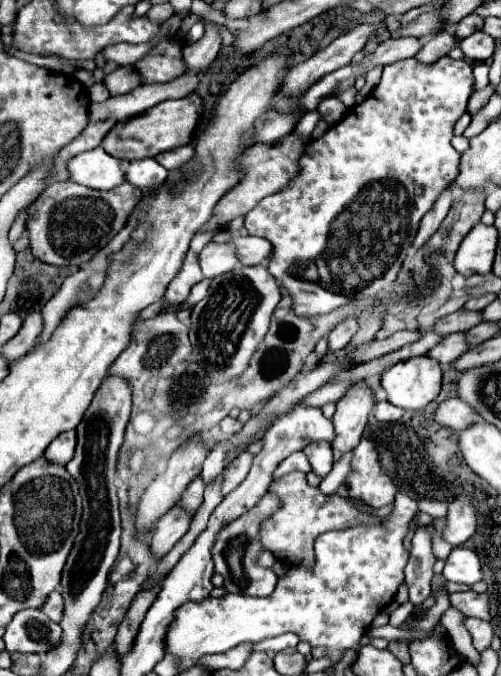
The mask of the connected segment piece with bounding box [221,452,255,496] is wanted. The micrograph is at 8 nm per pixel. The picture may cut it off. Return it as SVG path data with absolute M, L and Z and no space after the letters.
M243 452L239 458L235 458L233 460L233 464L227 468L227 472L225 472L225 482L223 482L223 486L221 486L221 492L223 492L223 496L225 494L229 494L235 486L239 486L243 480L245 480L245 476L247 476L247 472L249 472L249 468L251 468L251 462L253 462L253 454L251 452Z

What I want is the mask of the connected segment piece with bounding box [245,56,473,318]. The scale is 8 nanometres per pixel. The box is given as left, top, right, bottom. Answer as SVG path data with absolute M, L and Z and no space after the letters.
M447 56L447 58L441 58L433 64L423 64L415 58L407 58L407 60L399 60L399 62L389 64L387 68L383 68L383 76L381 76L379 84L373 88L375 94L371 94L363 104L357 104L353 110L349 110L349 114L341 122L333 124L321 138L313 140L307 146L307 154L299 160L299 176L293 180L293 184L287 186L287 190L277 192L275 196L263 198L263 202L259 202L259 206L255 206L245 216L247 232L251 236L261 236L261 238L269 240L271 246L275 246L275 254L271 254L271 262L267 262L267 270L293 296L295 312L299 316L309 318L309 316L325 314L325 312L331 312L339 306L349 304L351 300L355 300L355 294L357 294L361 280L363 282L375 280L375 296L395 280L395 276L405 260L405 254L407 254L409 246L413 244L413 238L415 238L417 228L419 228L419 220L423 218L423 214L427 210L431 210L439 192L443 188L447 188L449 184L453 184L455 178L459 176L459 158L461 156L451 146L451 138L453 138L455 122L467 112L467 100L471 96L471 86L473 86L473 68L465 60L453 60Z

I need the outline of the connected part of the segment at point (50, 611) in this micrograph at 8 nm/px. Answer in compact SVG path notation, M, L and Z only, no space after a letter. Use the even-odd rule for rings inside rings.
M55 590L55 592L47 598L47 602L45 602L45 606L43 606L41 610L43 610L51 620L59 622L61 616L63 616L63 596L61 596L61 592Z

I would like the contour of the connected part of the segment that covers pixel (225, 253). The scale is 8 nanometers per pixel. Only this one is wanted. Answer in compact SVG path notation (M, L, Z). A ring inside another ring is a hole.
M209 242L201 252L199 252L199 266L203 270L205 278L215 278L219 274L225 274L233 270L237 264L235 248L231 244L215 244Z

